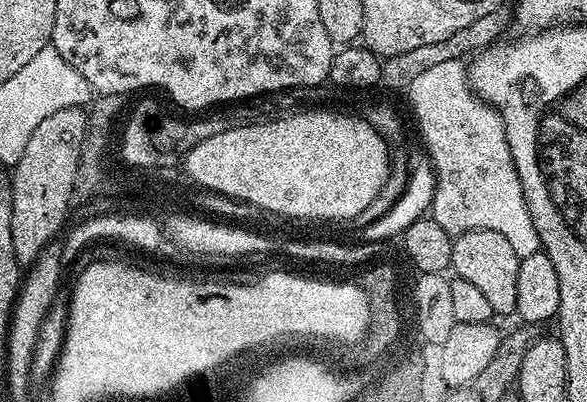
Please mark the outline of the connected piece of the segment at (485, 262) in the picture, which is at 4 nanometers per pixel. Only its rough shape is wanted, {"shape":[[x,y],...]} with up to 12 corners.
{"shape":[[494,230],[452,239],[458,279],[487,296],[514,309],[521,259]]}

